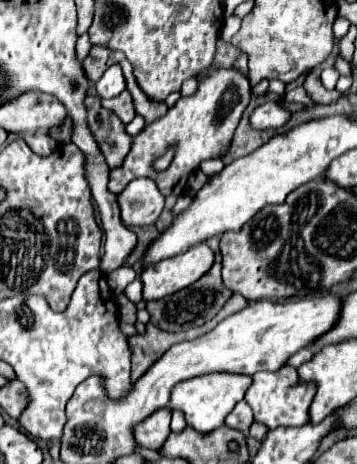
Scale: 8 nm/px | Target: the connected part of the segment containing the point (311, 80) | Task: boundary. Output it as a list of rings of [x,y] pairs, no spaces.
[[[313,69],[311,73],[307,73],[305,77],[305,83],[303,83],[307,95],[313,99],[315,105],[329,105],[333,101],[339,101],[341,93],[339,91],[327,91],[323,85],[321,85],[321,79],[319,79],[319,71]]]

